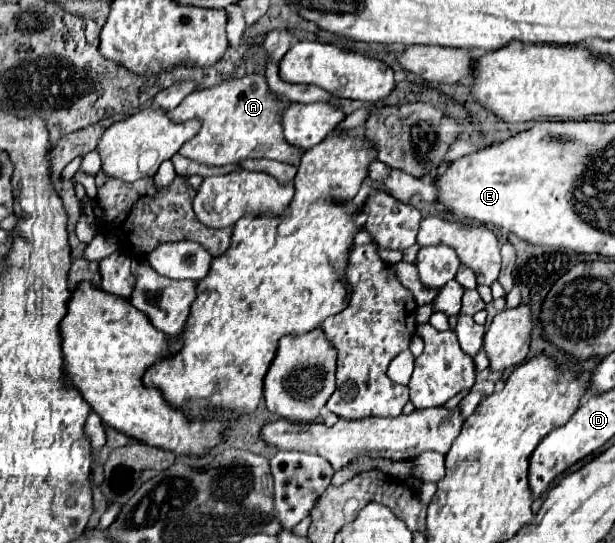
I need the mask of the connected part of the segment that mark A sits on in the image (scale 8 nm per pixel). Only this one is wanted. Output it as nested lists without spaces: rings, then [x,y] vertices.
[[[247,74],[243,78],[225,80],[211,88],[195,90],[179,104],[177,110],[169,112],[177,122],[191,118],[203,120],[201,130],[181,146],[179,154],[211,166],[237,164],[247,158],[271,158],[297,166],[303,152],[285,144],[281,128],[281,112],[285,110],[285,104],[289,104],[289,100],[283,100],[271,92],[261,74]]]

